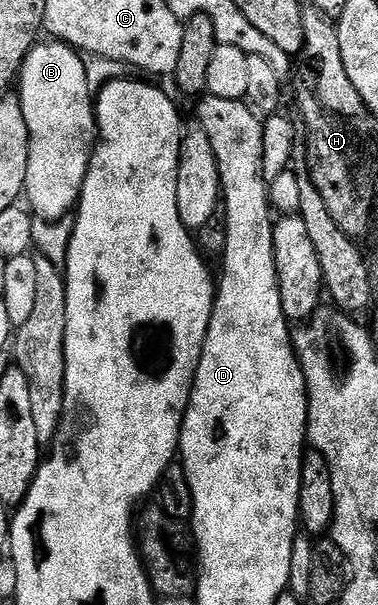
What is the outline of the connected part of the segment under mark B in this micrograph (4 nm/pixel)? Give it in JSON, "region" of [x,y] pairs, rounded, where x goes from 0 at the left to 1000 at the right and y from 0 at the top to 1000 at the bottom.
{"region":[[[101,69],[56,106],[50,162],[77,221],[77,264],[63,327],[95,360],[153,364],[185,354],[214,327],[235,261],[257,223],[251,164],[230,140],[225,99],[180,71]]]}

